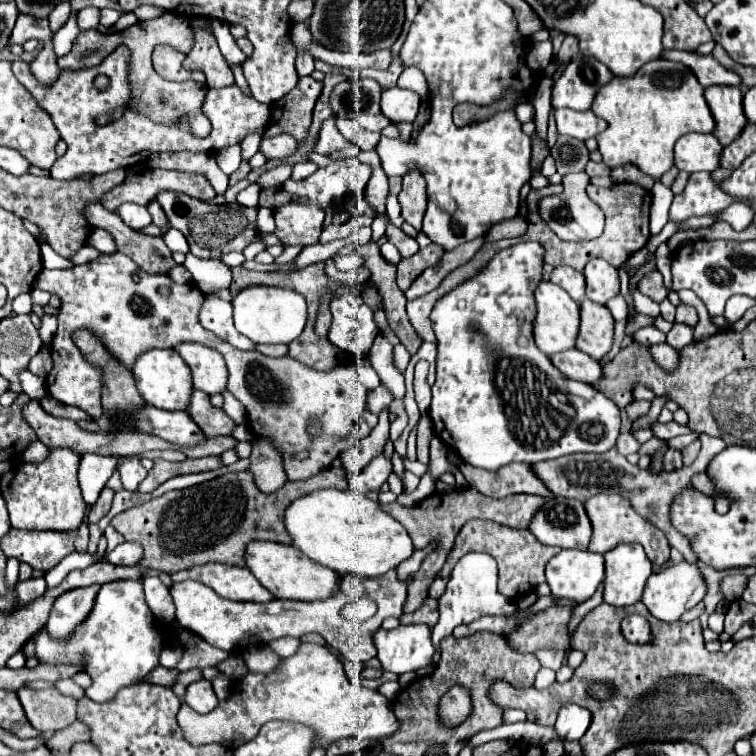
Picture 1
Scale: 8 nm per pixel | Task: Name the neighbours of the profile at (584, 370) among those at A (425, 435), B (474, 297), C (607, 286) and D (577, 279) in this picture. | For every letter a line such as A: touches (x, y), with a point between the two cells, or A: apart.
A: apart
B: touches (557, 367)
C: apart
D: apart

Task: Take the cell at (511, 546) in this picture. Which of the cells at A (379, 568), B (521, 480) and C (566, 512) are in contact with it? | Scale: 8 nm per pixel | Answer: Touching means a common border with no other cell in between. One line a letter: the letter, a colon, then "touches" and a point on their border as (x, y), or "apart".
A: apart
B: apart
C: touches (541, 540)

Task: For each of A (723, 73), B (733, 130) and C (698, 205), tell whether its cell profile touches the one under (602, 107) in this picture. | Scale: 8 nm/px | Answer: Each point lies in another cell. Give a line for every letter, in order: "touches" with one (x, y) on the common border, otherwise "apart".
A: touches (687, 67)
B: touches (710, 110)
C: touches (669, 208)

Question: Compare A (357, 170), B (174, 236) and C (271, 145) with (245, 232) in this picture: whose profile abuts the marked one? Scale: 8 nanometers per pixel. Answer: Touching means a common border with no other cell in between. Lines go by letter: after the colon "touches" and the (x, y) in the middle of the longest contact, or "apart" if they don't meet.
A: touches (277, 237)
B: touches (182, 234)
C: apart

